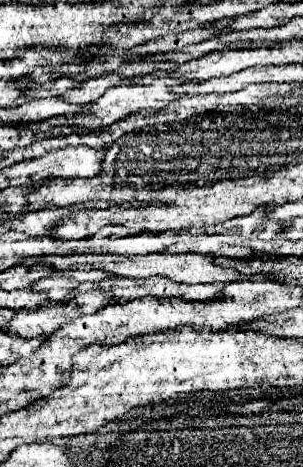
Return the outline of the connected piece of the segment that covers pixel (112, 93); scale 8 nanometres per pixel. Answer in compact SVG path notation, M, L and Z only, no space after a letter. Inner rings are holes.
M167 76L157 78L156 86L117 85L117 87L107 89L107 91L105 91L105 95L103 95L101 99L97 99L95 103L85 105L85 109L83 109L81 113L53 117L43 123L32 124L32 128L35 129L35 131L43 131L44 133L46 133L50 127L65 125L81 125L81 127L89 127L91 130L101 130L101 127L109 127L111 123L121 121L121 119L125 119L127 115L131 115L131 113L135 113L135 111L141 111L141 109L147 109L147 111L161 111L161 109L165 109L168 103L180 98L180 95L174 94L171 91L171 88L186 82L190 81Z

